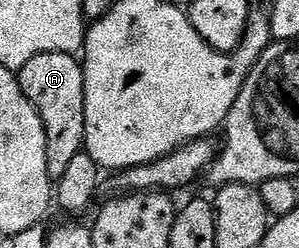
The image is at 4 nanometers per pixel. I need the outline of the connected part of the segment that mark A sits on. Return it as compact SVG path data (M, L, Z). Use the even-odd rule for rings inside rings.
M45 53L36 55L24 63L24 67L17 70L18 82L22 85L24 95L36 107L40 119L46 128L46 154L48 155L48 175L52 179L64 175L68 163L76 159L76 155L83 152L86 136L84 135L84 75L82 61L73 53Z

